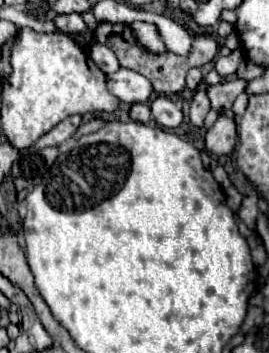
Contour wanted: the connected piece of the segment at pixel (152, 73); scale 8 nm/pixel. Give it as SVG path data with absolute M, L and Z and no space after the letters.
M100 22L98 28L94 30L96 42L104 42L106 46L110 46L110 48L114 50L114 54L118 56L120 66L144 74L144 76L152 82L154 90L156 90L158 94L166 94L166 96L172 94L172 92L180 92L180 90L184 88L186 72L188 72L192 66L196 66L198 62L202 62L202 60L198 60L196 56L206 56L206 52L208 52L206 46L208 46L208 44L216 44L216 40L210 38L208 34L196 34L196 32L188 30L188 34L192 36L192 50L190 50L190 54L186 54L186 56L178 56L178 54L172 54L172 52L152 54L152 52L148 52L146 48L142 48L136 38L128 38L128 36L124 36L124 34L130 34L130 36L132 36L132 30L130 30L128 26L118 26L118 24L110 24L110 22Z

